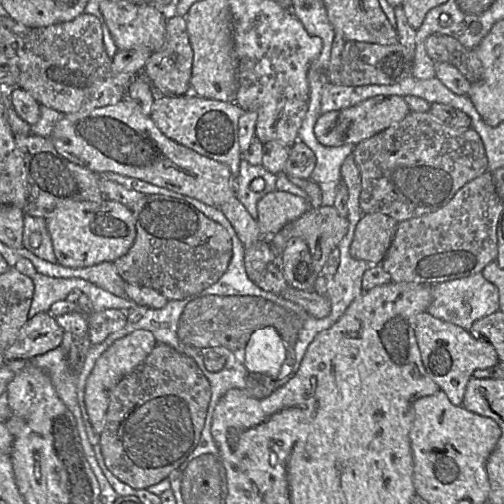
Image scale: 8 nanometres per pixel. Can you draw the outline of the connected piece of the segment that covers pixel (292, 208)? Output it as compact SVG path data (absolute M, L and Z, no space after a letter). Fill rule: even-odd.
M273 191L257 203L257 224L264 238L270 238L311 209L309 199Z

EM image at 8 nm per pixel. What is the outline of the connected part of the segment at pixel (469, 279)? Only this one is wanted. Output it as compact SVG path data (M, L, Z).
M482 273L436 283L430 286L432 302L427 313L469 330L474 321L499 310L499 291Z

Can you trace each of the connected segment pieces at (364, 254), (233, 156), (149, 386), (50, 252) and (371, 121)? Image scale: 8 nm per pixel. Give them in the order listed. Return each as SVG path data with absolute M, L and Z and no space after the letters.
M382 213L363 214L358 222L350 245L350 255L371 265L380 265L383 261L398 222Z
M190 93L179 96L157 96L149 117L169 139L225 164L234 178L236 192L236 177L242 160L238 141L238 121L244 113L245 111L235 103L208 100Z
M157 343L146 359L110 393L105 428L99 435L107 468L133 489L147 489L168 478L199 444L210 401L210 383L195 360L169 345Z
M25 214L23 247L50 263L57 263L53 244L44 218Z
M376 96L355 106L321 115L315 123L314 134L324 146L355 146L403 120L409 113L409 106L403 97Z

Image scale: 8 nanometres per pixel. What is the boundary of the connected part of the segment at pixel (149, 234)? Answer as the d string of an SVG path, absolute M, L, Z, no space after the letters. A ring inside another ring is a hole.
M145 195L132 207L136 236L129 251L113 262L128 283L156 290L168 301L183 300L216 283L232 257L227 230L194 206L163 195Z

